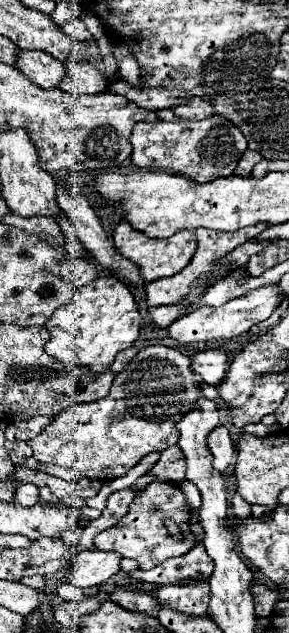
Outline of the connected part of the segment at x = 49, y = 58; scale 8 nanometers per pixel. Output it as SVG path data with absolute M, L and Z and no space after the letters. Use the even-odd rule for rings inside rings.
M19 51L17 67L29 81L37 83L43 89L57 89L67 73L65 63L53 59L53 55L45 51Z

